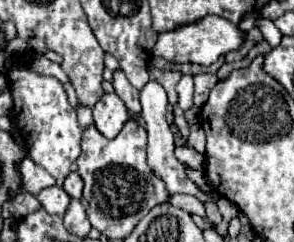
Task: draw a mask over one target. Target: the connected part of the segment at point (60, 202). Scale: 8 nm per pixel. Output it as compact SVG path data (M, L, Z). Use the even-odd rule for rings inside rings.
M57 185L43 189L43 191L37 195L37 199L41 201L41 205L43 205L43 209L45 209L47 213L55 213L55 215L65 215L67 205L69 205L69 201L71 201L71 197L69 197L61 187L57 187Z

